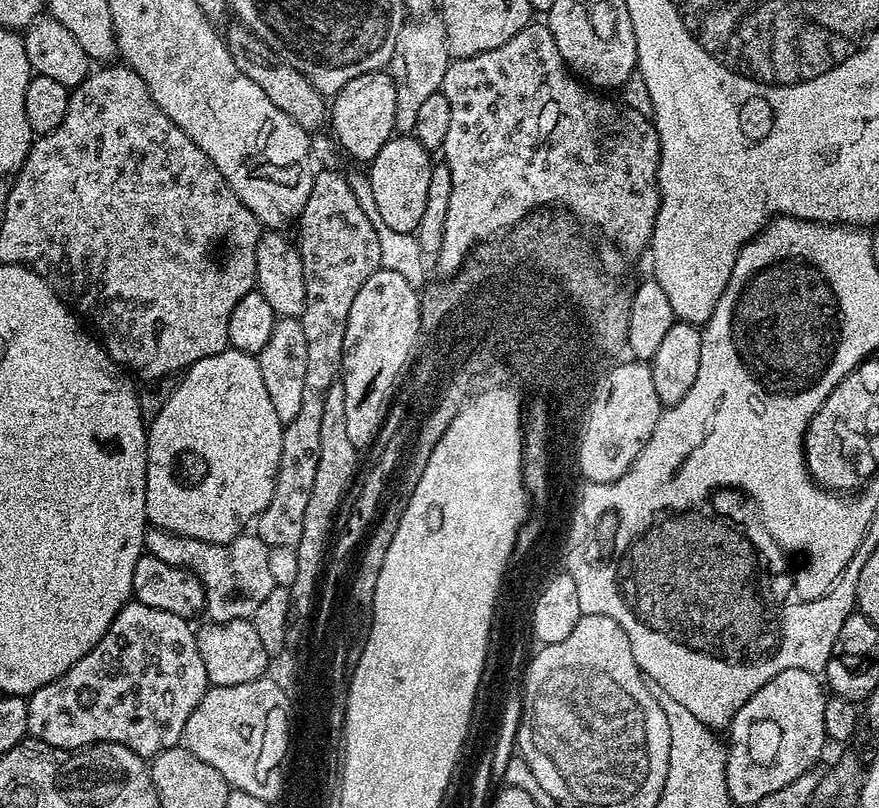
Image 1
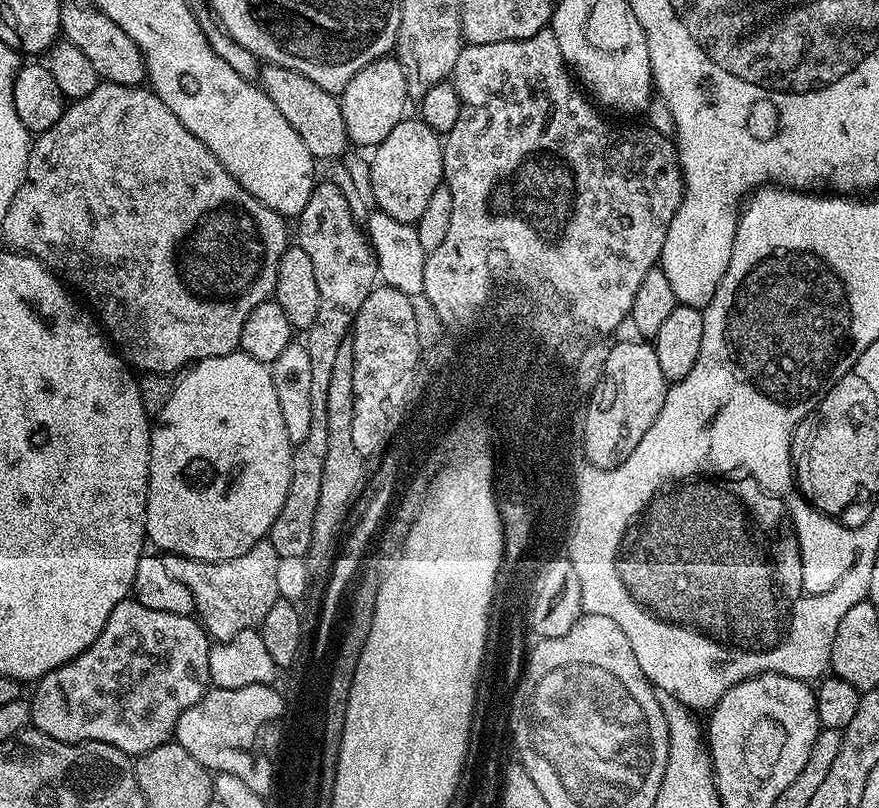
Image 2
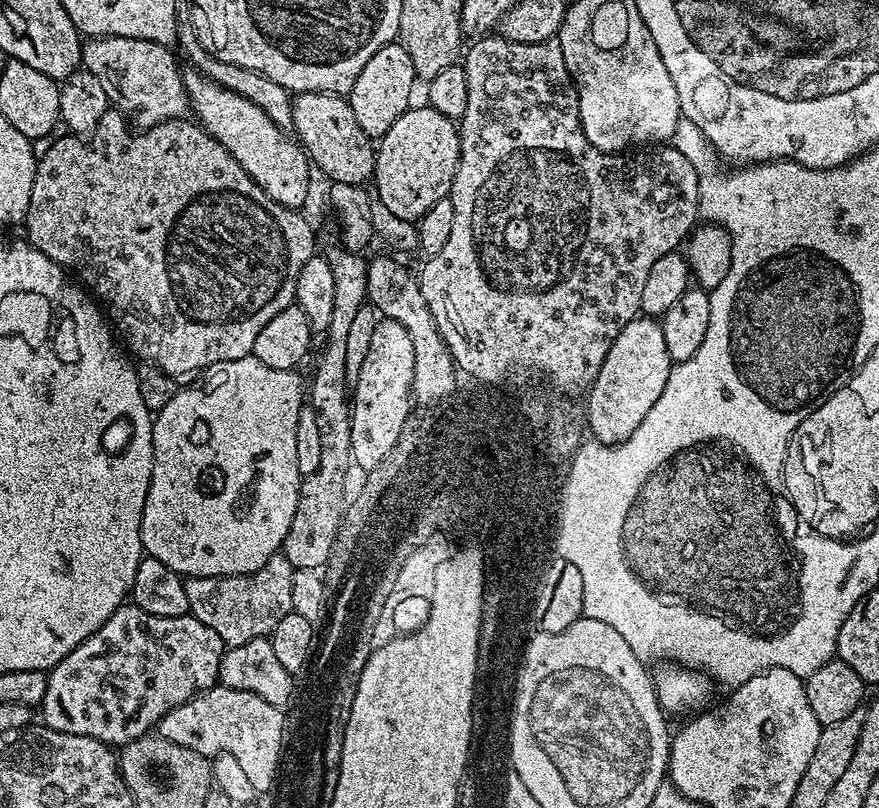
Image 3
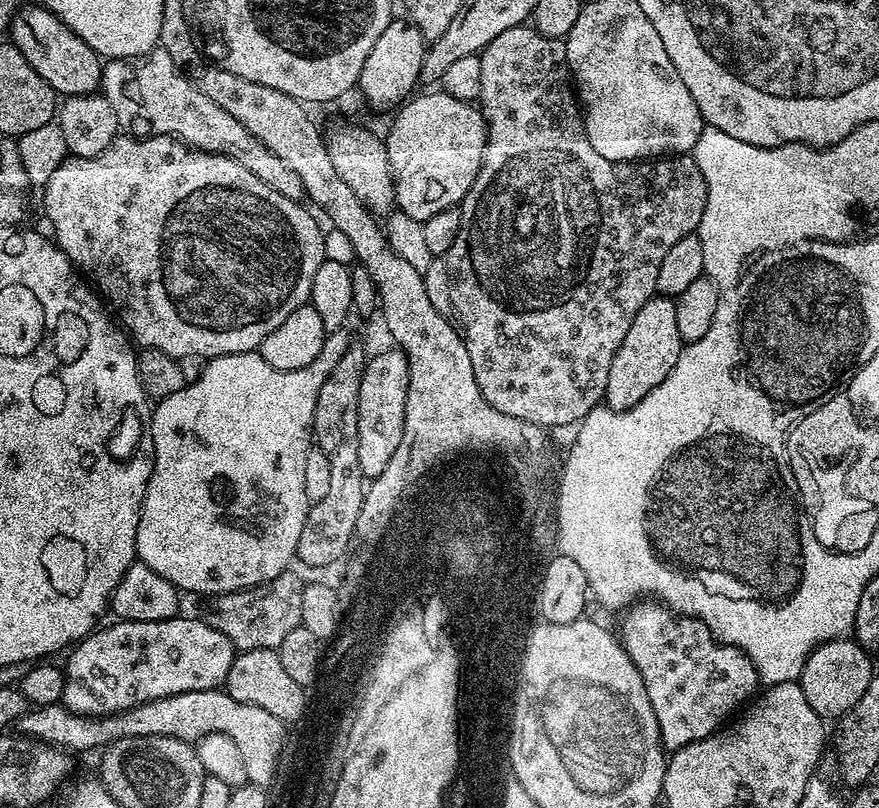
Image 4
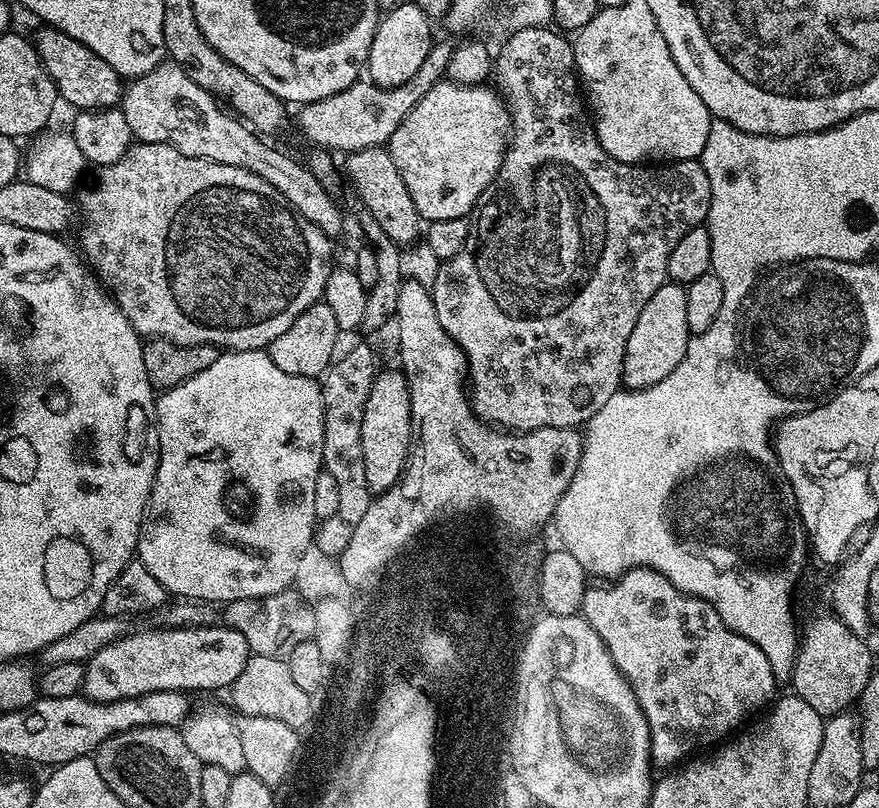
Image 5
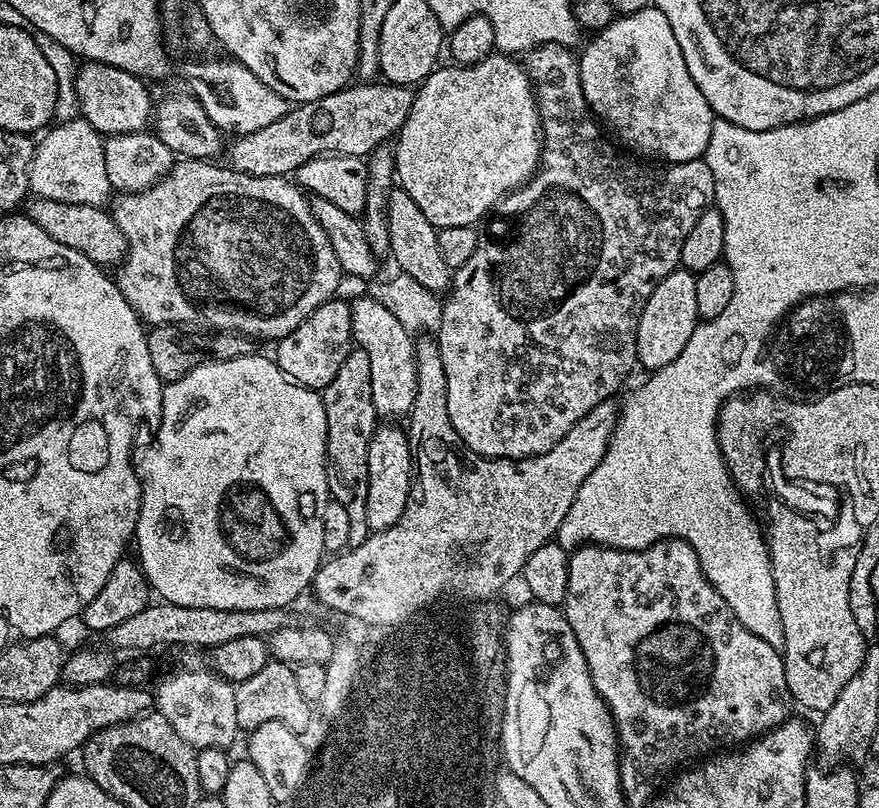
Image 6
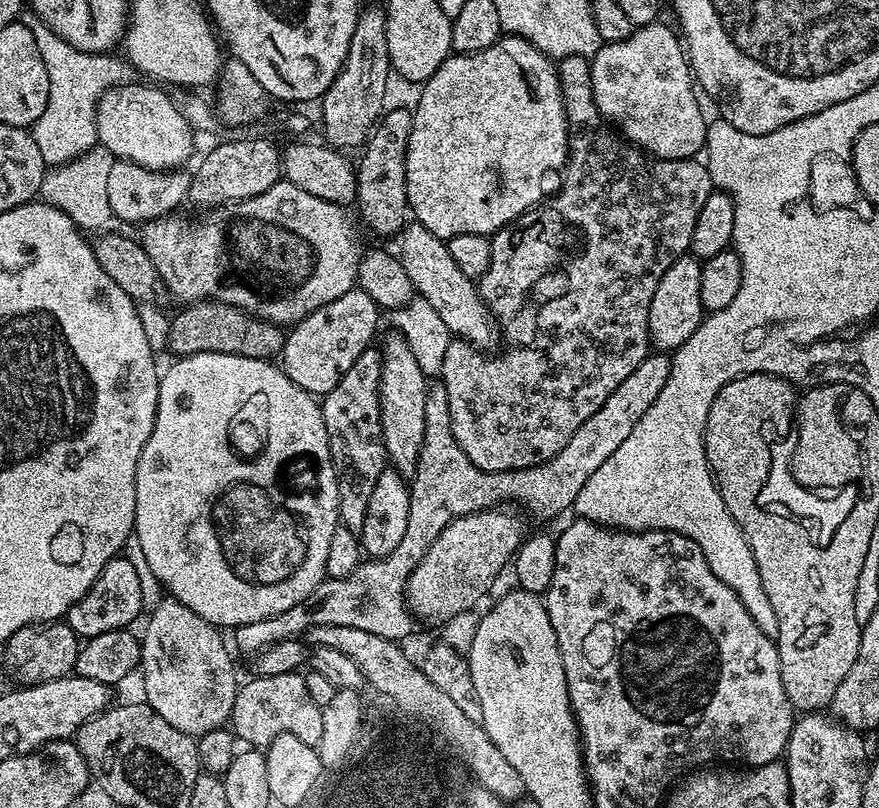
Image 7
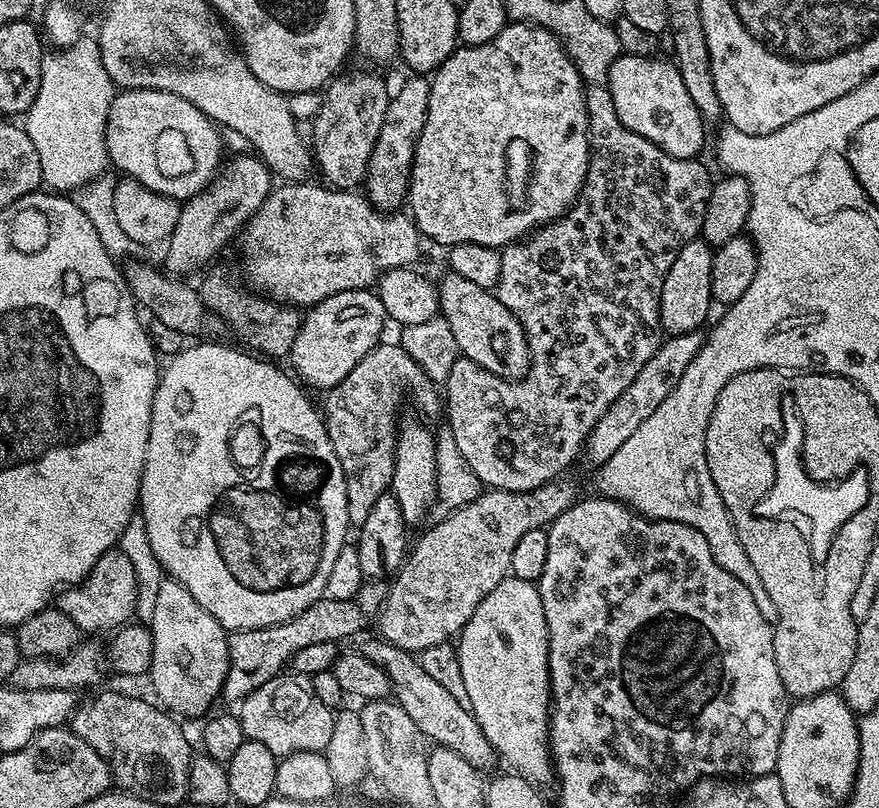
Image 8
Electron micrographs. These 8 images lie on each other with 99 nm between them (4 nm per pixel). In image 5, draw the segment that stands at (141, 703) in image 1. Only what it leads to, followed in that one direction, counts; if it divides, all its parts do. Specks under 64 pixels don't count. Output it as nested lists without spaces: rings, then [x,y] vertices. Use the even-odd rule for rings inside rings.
[[[217,623],[204,628],[165,628],[151,626],[141,632],[132,630],[127,635],[118,637],[116,641],[94,653],[84,664],[83,695],[89,700],[97,700],[105,704],[122,698],[138,698],[142,694],[154,694],[158,690],[174,690],[185,694],[193,694],[201,688],[204,692],[212,692],[215,688],[231,689],[232,683],[246,670],[249,658],[246,638],[238,634],[238,630]]]

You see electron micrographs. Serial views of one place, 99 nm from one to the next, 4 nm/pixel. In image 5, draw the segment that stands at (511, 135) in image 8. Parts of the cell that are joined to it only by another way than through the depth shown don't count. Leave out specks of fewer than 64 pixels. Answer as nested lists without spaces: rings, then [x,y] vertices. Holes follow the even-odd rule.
[[[441,82],[428,91],[426,98],[422,98],[422,102],[418,102],[418,106],[414,106],[414,110],[410,110],[410,114],[406,114],[406,118],[398,126],[398,130],[394,130],[394,134],[388,140],[386,147],[388,153],[394,158],[394,166],[398,166],[398,174],[402,174],[402,182],[406,182],[406,190],[410,190],[410,198],[414,198],[414,206],[418,210],[418,214],[425,221],[431,222],[442,218],[462,218],[471,213],[478,202],[478,198],[486,190],[486,186],[490,186],[490,182],[496,176],[500,165],[503,164],[509,139],[510,117],[508,109],[504,107],[499,95],[491,87],[484,84]]]

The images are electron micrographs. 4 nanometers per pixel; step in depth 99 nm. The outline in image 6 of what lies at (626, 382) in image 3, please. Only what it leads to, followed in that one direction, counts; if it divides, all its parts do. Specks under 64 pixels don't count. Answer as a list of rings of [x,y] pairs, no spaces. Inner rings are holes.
[[[675,268],[658,282],[658,286],[654,286],[654,294],[650,294],[650,302],[646,302],[638,318],[637,365],[641,369],[648,368],[649,373],[670,366],[670,362],[682,354],[686,342],[690,342],[690,334],[694,334],[699,320],[695,275],[684,268]]]

